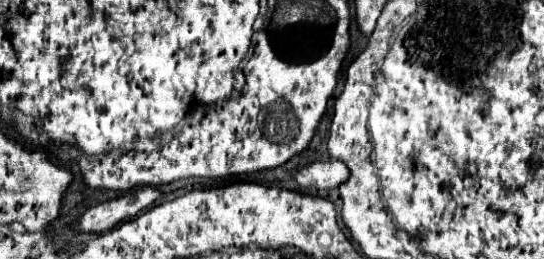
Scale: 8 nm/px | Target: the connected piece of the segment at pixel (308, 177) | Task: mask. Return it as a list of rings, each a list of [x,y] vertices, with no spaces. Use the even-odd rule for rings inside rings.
[[[327,160],[327,162],[313,162],[297,172],[297,182],[303,188],[337,188],[349,178],[349,168],[339,160]]]

